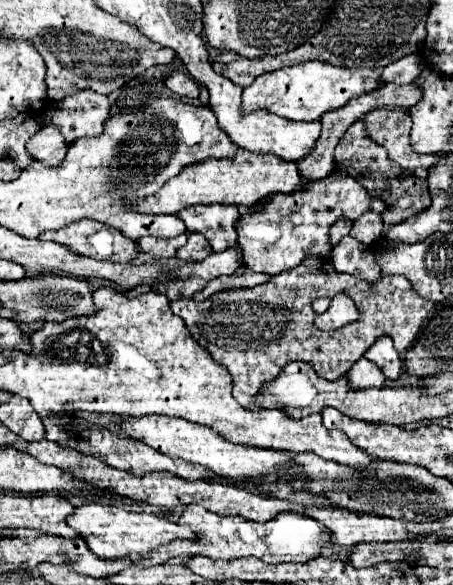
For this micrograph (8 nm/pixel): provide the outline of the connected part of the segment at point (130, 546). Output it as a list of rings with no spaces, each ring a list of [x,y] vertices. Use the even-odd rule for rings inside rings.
[[[87,503],[87,505],[77,507],[73,511],[73,517],[69,517],[69,527],[73,527],[79,533],[79,537],[85,539],[89,549],[101,559],[117,559],[129,553],[147,555],[149,551],[157,549],[159,545],[167,545],[173,539],[193,539],[195,537],[191,529],[165,521],[163,517],[149,515],[149,513],[133,513],[121,507],[101,505],[101,503]]]

